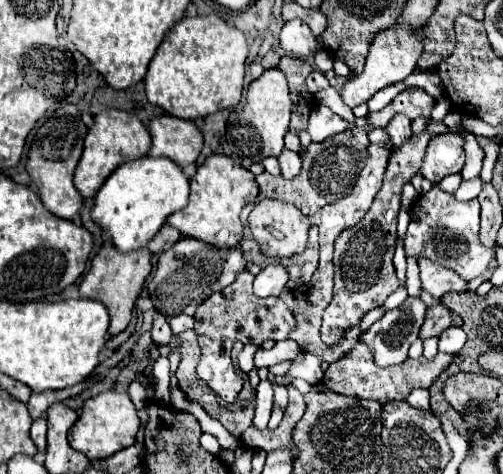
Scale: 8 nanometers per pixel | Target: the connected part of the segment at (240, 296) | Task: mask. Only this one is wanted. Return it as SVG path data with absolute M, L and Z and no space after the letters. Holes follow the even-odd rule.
M242 272L234 284L226 286L222 292L212 294L200 308L196 310L196 324L194 330L198 332L200 338L200 348L202 348L202 360L198 364L198 376L208 382L208 386L228 404L232 404L242 390L244 378L238 372L214 372L214 370L230 370L230 346L232 342L256 342L262 344L264 340L286 340L288 334L296 328L294 314L284 308L284 304L278 298L258 298L252 292L252 282L254 274ZM224 378L224 380L216 380ZM230 378L230 380L226 380Z

